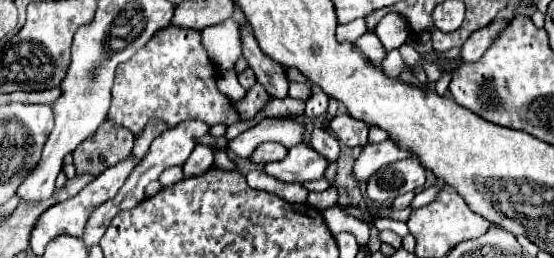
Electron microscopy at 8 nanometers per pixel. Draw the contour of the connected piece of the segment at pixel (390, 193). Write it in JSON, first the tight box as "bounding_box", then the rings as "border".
{"bounding_box":[367,157,425,203],"border":[[[407,157],[387,167],[381,167],[377,175],[367,181],[367,197],[377,203],[393,201],[397,195],[421,189],[423,183],[425,183],[423,165],[417,163],[415,157]]]}

